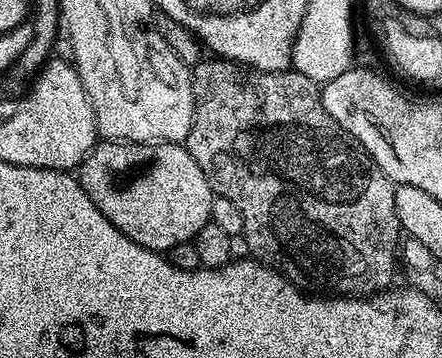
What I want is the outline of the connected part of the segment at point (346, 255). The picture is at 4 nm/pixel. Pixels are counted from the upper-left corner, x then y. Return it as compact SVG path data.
M220 57L202 58L201 62L192 68L191 74L193 77L193 124L189 130L189 136L185 138L183 146L189 150L191 157L195 157L195 161L199 161L199 169L205 171L205 176L208 177L209 185L213 188L214 192L228 199L234 199L239 205L239 209L243 213L243 234L247 239L247 245L250 246L250 256L264 263L266 267L271 267L274 271L281 272L285 278L290 279L295 286L300 287L301 290L306 293L332 293L337 297L364 297L378 291L386 290L386 288L392 284L389 282L393 279L393 270L399 267L399 240L403 235L401 222L395 213L395 193L397 192L397 187L386 177L383 173L383 169L379 169L379 165L375 165L373 158L357 144L357 140L354 139L352 135L348 135L346 131L333 120L331 113L327 113L327 109L323 109L323 105L321 104L321 87L319 84L315 81L311 81L311 77L303 77L303 73L292 69L286 69L284 71L258 71L253 69L248 71L242 67L241 64L232 63L230 59L222 59Z

